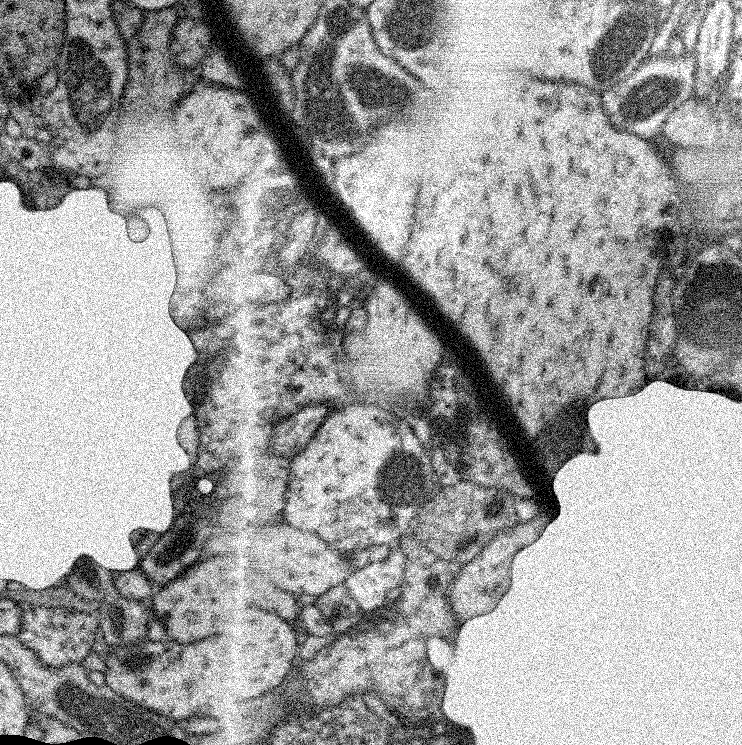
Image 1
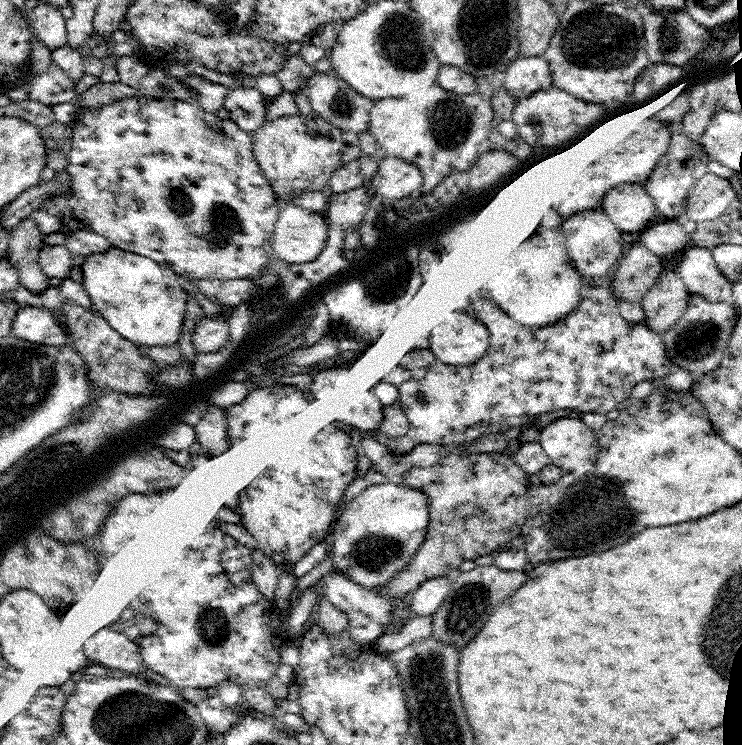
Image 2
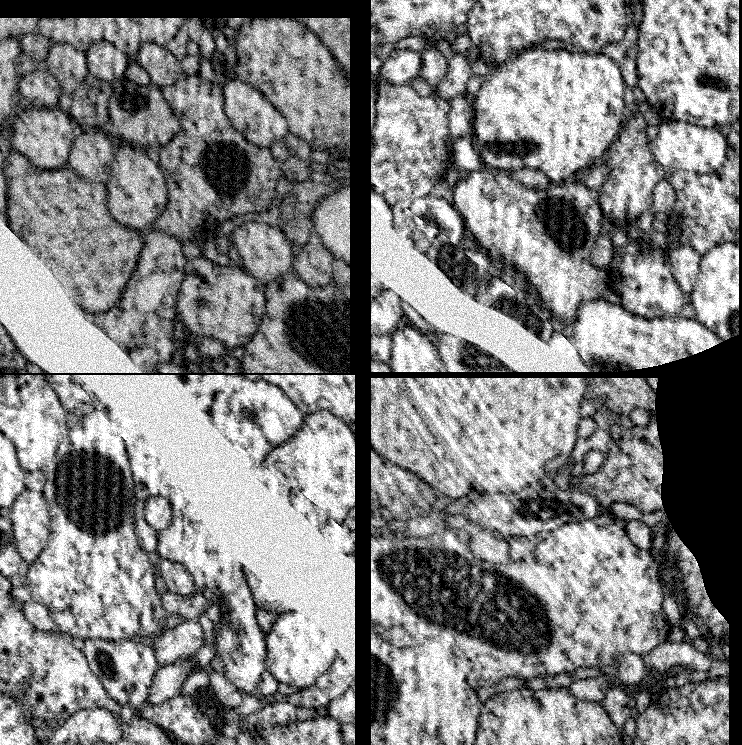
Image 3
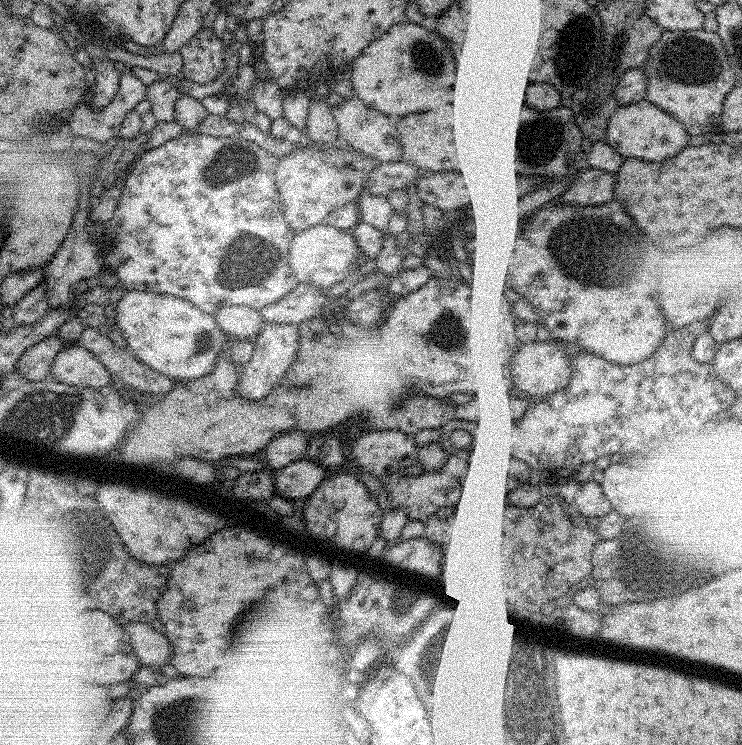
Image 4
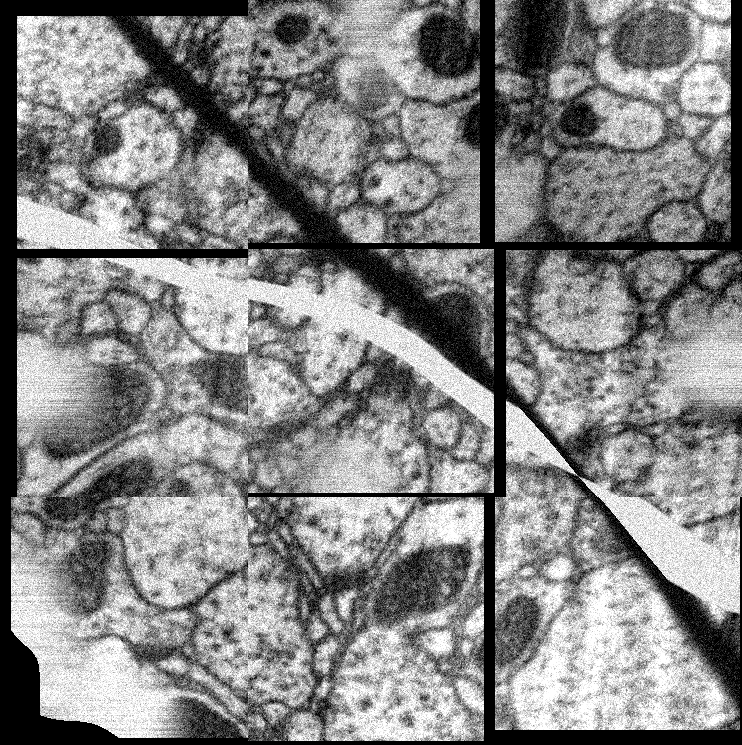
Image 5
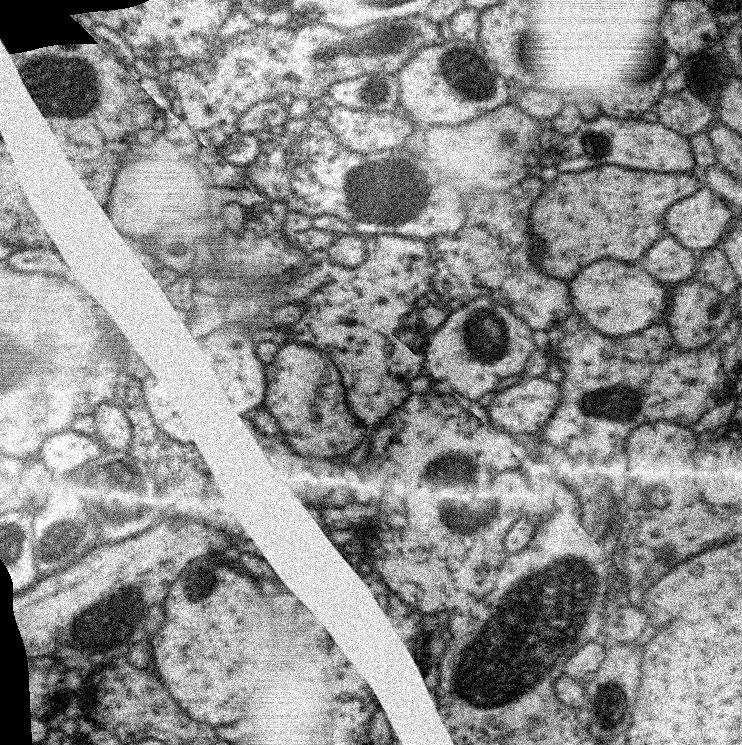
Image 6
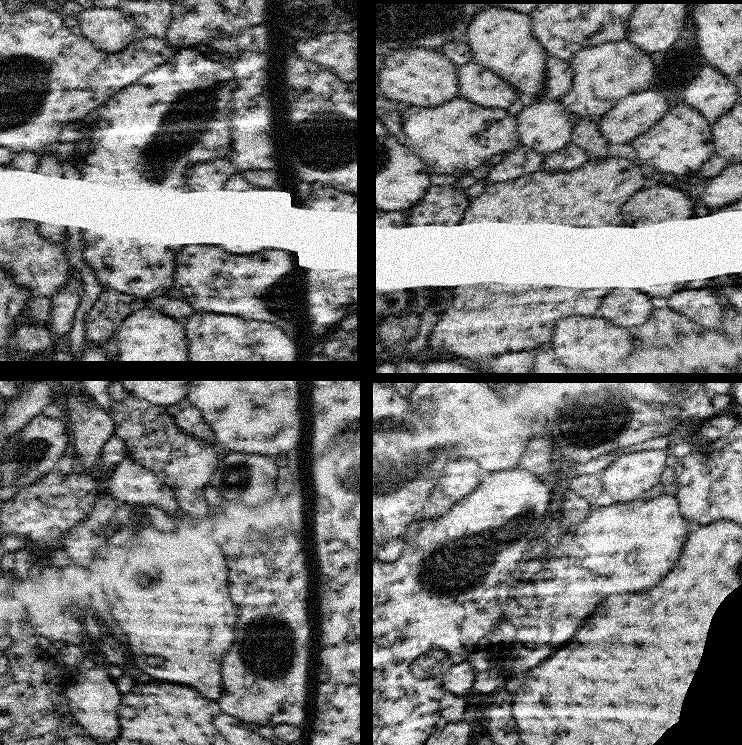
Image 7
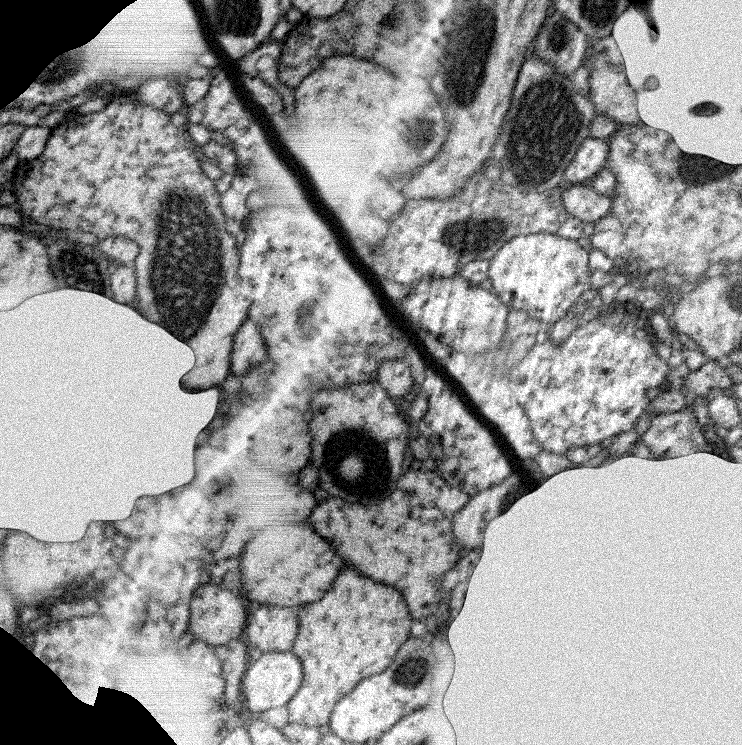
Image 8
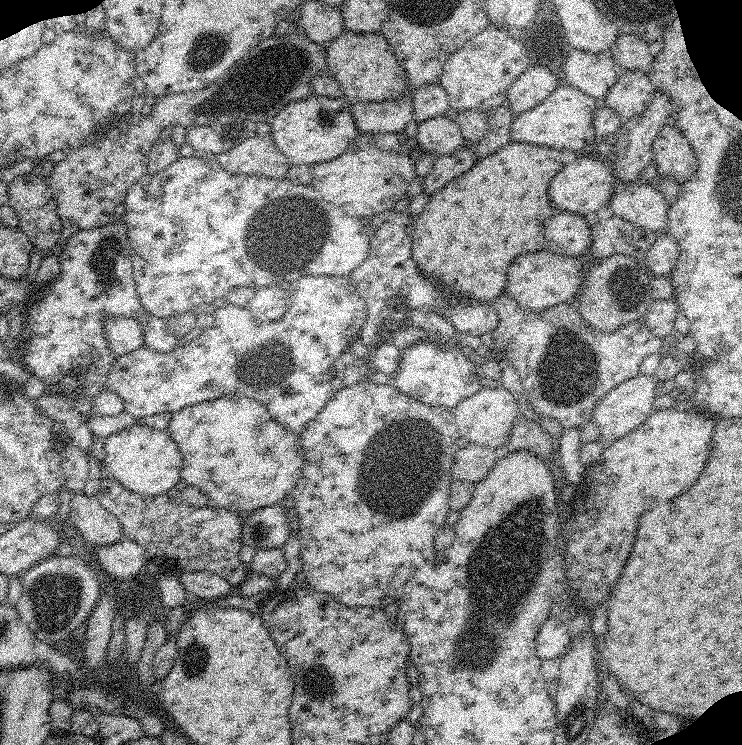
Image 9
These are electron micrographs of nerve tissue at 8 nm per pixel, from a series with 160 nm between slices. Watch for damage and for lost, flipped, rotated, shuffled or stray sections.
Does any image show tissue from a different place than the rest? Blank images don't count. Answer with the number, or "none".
1

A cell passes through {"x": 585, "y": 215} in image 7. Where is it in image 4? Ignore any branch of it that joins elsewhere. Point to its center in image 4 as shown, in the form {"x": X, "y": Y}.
{"x": 677, "y": 203}

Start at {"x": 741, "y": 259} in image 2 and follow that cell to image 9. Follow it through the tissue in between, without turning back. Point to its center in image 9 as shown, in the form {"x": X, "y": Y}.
{"x": 642, "y": 205}

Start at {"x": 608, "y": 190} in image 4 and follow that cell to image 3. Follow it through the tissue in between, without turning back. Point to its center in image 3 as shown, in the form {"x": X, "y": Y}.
{"x": 138, "y": 331}

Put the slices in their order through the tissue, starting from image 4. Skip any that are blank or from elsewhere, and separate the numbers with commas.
4, 2, 5, 8, 6, 3, 9, 7

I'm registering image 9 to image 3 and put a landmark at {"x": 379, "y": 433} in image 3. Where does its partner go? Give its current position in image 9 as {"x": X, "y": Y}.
{"x": 662, "y": 521}

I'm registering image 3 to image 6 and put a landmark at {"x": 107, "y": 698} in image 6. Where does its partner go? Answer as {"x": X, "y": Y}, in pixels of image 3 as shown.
{"x": 627, "y": 204}

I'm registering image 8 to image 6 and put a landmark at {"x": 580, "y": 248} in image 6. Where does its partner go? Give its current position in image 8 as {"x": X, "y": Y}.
{"x": 347, "y": 583}

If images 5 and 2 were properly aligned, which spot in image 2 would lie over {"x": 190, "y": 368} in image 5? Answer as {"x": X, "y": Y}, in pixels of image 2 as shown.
{"x": 99, "y": 353}

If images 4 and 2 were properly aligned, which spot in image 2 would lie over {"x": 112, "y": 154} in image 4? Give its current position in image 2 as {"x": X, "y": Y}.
{"x": 63, "y": 113}

